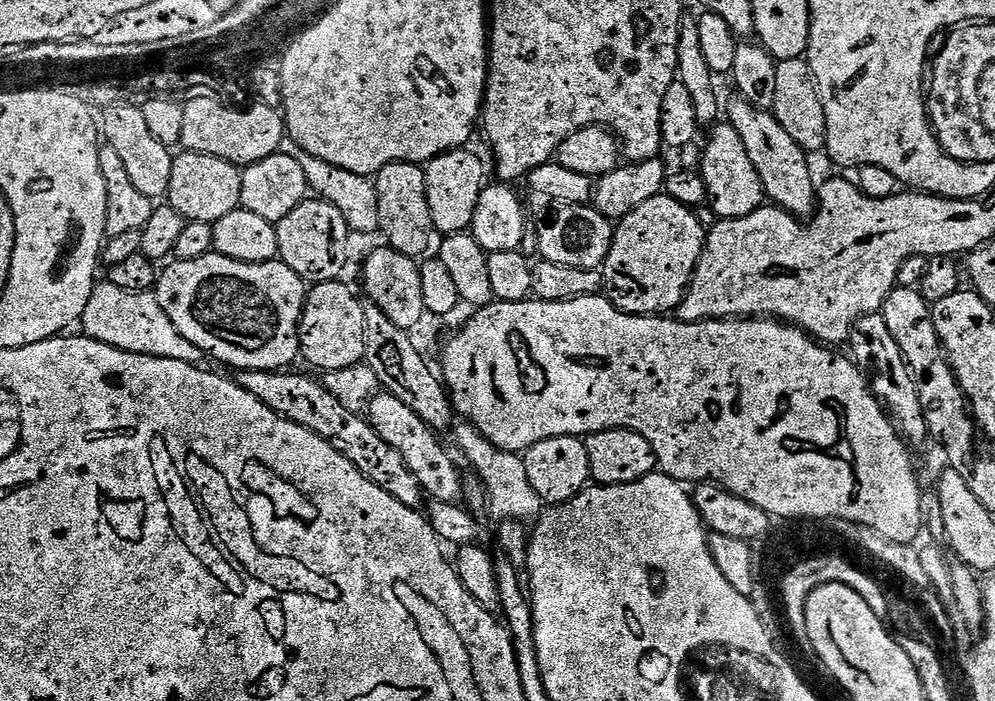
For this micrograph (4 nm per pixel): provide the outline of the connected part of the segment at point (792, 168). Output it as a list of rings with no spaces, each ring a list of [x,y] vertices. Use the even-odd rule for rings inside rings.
[[[736,98],[726,108],[727,123],[734,126],[738,138],[742,138],[742,146],[746,146],[746,154],[750,154],[750,162],[754,162],[754,170],[758,170],[758,178],[764,183],[765,197],[775,207],[801,218],[813,215],[818,203],[818,188],[812,185],[812,172],[808,169],[809,153],[805,152],[772,115],[771,111],[755,108],[742,98]]]

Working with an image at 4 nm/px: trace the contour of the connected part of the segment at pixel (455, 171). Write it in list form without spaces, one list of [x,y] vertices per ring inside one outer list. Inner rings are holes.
[[[453,150],[427,161],[424,168],[426,198],[430,202],[432,227],[441,237],[468,232],[472,227],[474,210],[478,210],[478,198],[486,187],[484,164],[469,150]]]

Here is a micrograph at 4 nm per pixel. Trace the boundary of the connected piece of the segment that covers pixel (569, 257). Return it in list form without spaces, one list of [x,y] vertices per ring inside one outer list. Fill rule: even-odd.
[[[561,204],[556,212],[544,212],[536,224],[536,244],[540,247],[539,259],[558,262],[562,266],[578,266],[579,268],[599,269],[604,259],[610,254],[612,245],[613,221],[608,220],[594,206],[588,204]]]

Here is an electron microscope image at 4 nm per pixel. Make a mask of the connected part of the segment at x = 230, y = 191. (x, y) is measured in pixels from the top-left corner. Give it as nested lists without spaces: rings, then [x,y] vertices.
[[[185,151],[183,155],[177,155],[172,161],[167,194],[172,207],[181,212],[185,221],[197,220],[210,225],[226,218],[226,214],[235,212],[240,207],[242,194],[241,169],[222,158],[204,156],[200,152]]]

